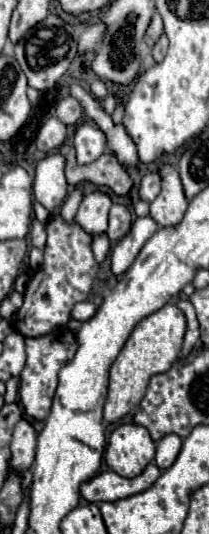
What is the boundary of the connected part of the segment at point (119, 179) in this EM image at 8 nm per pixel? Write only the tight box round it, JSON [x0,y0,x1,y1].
[59,141,133,197]

